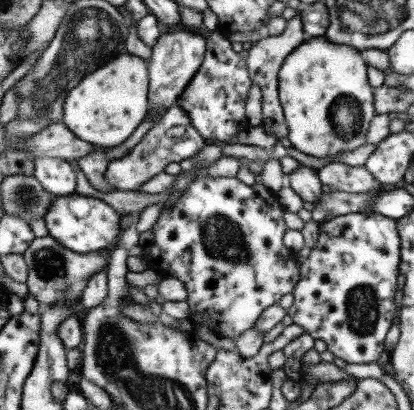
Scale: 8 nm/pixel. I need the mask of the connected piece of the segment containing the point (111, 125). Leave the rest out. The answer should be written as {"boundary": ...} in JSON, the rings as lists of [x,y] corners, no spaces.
{"boundary":[[[123,53],[94,73],[86,75],[79,86],[70,90],[64,104],[63,123],[86,142],[108,148],[120,146],[138,130],[148,115],[149,74],[148,60]]]}

